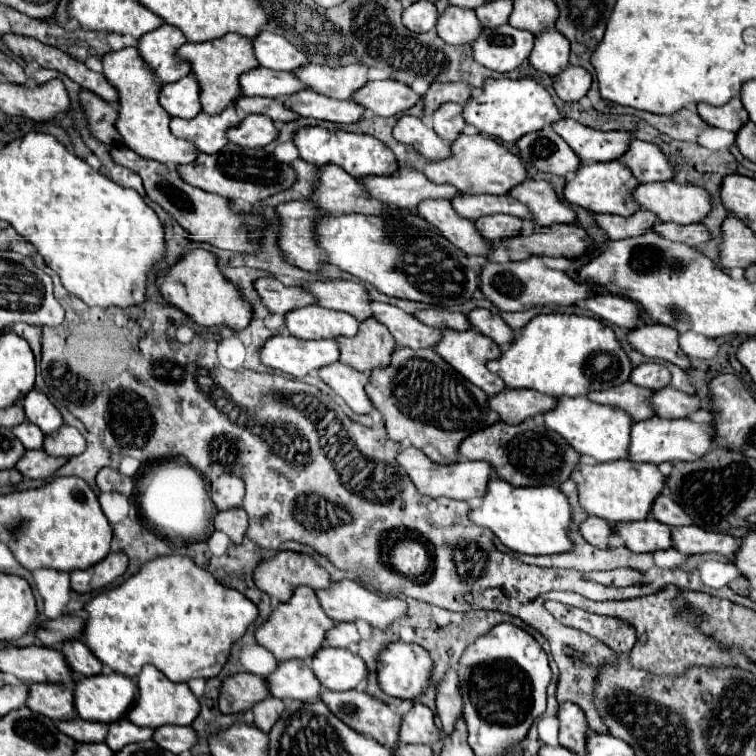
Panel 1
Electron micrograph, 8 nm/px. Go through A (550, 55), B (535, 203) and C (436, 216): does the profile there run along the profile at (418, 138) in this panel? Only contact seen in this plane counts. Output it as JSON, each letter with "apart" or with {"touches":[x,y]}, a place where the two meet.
{"A":"apart","B":"apart","C":"apart"}

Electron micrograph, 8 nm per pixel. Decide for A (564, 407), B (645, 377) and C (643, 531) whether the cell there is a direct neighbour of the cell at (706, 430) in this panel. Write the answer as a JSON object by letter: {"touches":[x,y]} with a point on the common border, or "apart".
{"A":{"touches":[630,440]},"B":"apart","C":"apart"}

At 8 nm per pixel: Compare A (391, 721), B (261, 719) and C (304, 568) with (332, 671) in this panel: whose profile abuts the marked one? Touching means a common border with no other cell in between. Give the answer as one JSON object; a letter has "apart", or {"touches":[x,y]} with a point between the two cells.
{"A":{"touches":[337,690]},"B":"apart","C":"apart"}

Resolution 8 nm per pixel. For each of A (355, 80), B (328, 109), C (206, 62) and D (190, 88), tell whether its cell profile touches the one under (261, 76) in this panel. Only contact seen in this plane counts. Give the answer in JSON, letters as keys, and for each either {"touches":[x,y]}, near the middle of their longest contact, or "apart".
{"A":{"touches":[300,80]},"B":{"touches":[295,93]},"C":{"touches":[242,75]},"D":"apart"}

